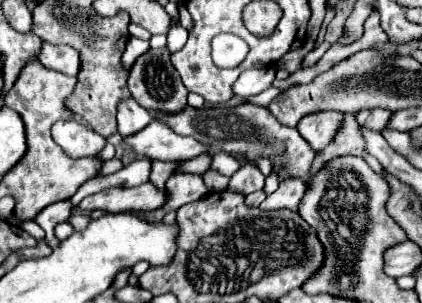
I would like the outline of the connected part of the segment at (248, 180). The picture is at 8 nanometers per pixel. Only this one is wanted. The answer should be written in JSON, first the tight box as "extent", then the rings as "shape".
{"extent":[230,163,264,195],"shape":[[[248,163],[244,167],[240,167],[232,177],[230,177],[230,185],[232,191],[248,195],[252,191],[260,191],[264,187],[264,175],[260,173],[256,163]]]}

